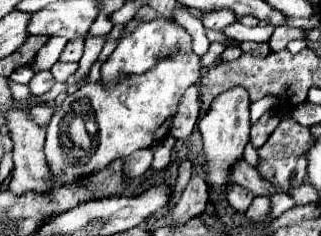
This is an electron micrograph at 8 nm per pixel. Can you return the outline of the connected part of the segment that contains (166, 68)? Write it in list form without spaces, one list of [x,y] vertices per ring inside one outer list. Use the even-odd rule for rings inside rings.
[[[188,52],[188,54],[176,54],[168,60],[162,60],[160,64],[144,74],[122,76],[120,82],[114,84],[112,88],[106,88],[100,80],[84,84],[80,90],[76,90],[74,94],[70,94],[64,100],[62,110],[58,114],[54,114],[48,124],[44,152],[46,152],[46,160],[48,160],[54,176],[60,178],[62,182],[72,182],[72,180],[84,178],[84,176],[92,174],[92,170],[100,170],[100,168],[108,166],[108,162],[128,156],[134,150],[148,148],[156,140],[164,138],[170,130],[170,126],[166,126],[166,124],[176,114],[186,88],[196,84],[200,80],[200,76],[202,76],[200,58],[192,52]],[[82,98],[88,98],[88,102],[92,104],[92,110],[94,110],[94,118],[98,124],[98,146],[96,146],[94,154],[88,158],[88,162],[80,164],[74,156],[70,156],[66,152],[66,148],[62,148],[60,122],[62,122],[64,114],[68,112],[70,104],[74,104],[76,100],[82,100]]]

